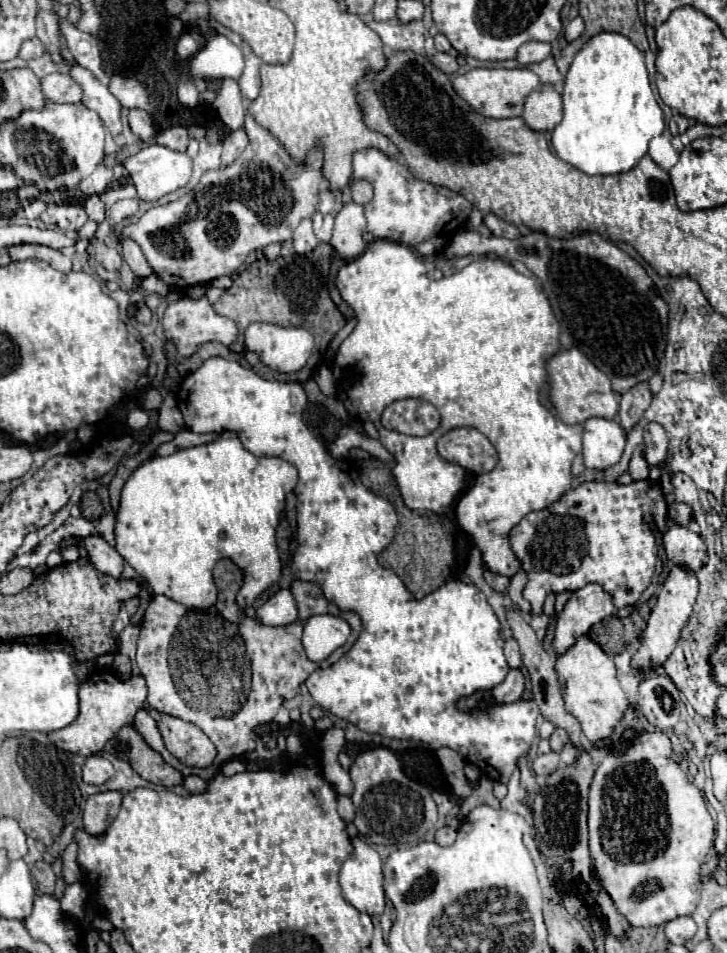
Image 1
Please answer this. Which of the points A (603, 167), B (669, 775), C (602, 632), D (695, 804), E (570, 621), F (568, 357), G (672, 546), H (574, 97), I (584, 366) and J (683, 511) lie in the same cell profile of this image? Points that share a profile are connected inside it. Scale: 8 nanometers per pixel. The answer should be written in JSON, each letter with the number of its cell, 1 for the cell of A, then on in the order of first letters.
{"A":1,"B":2,"C":3,"D":2,"E":4,"F":5,"G":6,"H":1,"I":5,"J":7}

